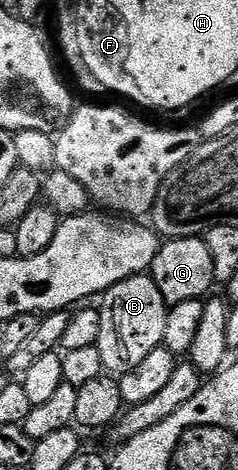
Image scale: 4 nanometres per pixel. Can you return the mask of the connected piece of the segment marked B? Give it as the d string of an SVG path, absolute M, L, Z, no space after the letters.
M149 273L125 278L120 284L111 286L101 295L100 302L98 351L103 367L111 375L121 376L136 368L136 364L140 364L148 352L162 345L168 307L164 296L160 296L160 288L156 288Z

